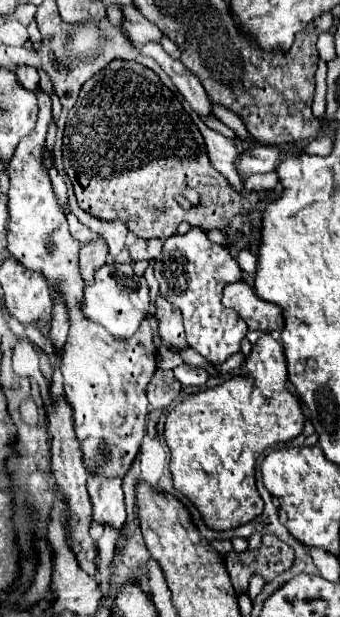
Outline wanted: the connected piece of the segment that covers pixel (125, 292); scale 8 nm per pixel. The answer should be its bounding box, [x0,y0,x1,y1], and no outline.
[82,263,150,339]

